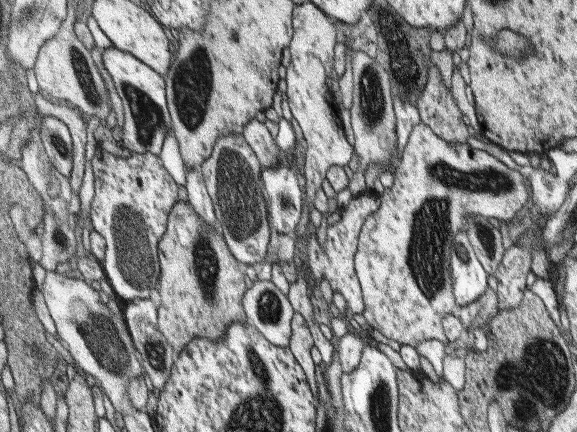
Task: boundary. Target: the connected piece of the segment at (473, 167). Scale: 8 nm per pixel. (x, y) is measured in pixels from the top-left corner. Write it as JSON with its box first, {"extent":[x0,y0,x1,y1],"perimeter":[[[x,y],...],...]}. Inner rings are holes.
{"extent":[353,122,529,347],"perimeter":[[[421,122],[413,125],[392,177],[392,185],[378,194],[377,210],[361,225],[353,255],[354,273],[364,305],[362,315],[369,327],[400,345],[413,347],[424,340],[446,344],[449,341],[444,334],[442,318],[446,314],[456,314],[459,308],[451,291],[447,264],[455,247],[453,236],[462,230],[466,216],[480,214],[485,218],[514,220],[515,212],[529,204],[525,191],[529,182],[519,172],[481,150],[473,150],[466,142],[445,142]]]}

